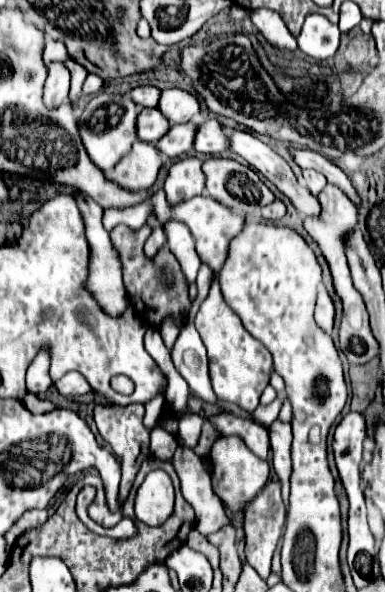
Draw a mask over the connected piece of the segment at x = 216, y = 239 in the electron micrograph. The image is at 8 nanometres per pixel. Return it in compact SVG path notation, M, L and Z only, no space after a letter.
M158 189L156 193L148 195L138 205L124 207L124 209L104 209L102 223L104 223L106 231L112 231L120 223L124 223L124 225L128 225L128 227L132 227L136 231L148 221L150 213L154 213L156 219L162 225L166 221L180 221L180 223L184 223L190 229L192 237L196 239L196 251L198 251L202 263L206 263L212 269L214 275L218 275L218 267L222 267L222 259L226 257L226 247L228 247L230 239L234 239L234 235L238 235L238 231L242 231L242 227L244 227L244 219L240 215L234 215L228 207L222 207L222 203L218 203L218 201L214 201L210 197L192 197L192 199L186 199L182 203L178 203L178 205L170 205L166 201L164 189Z

